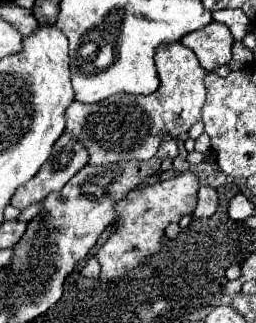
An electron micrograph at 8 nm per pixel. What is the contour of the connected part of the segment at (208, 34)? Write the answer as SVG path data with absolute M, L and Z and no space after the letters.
M211 21L207 27L185 35L181 43L189 47L197 55L201 67L211 73L221 65L229 65L235 41L223 23Z

